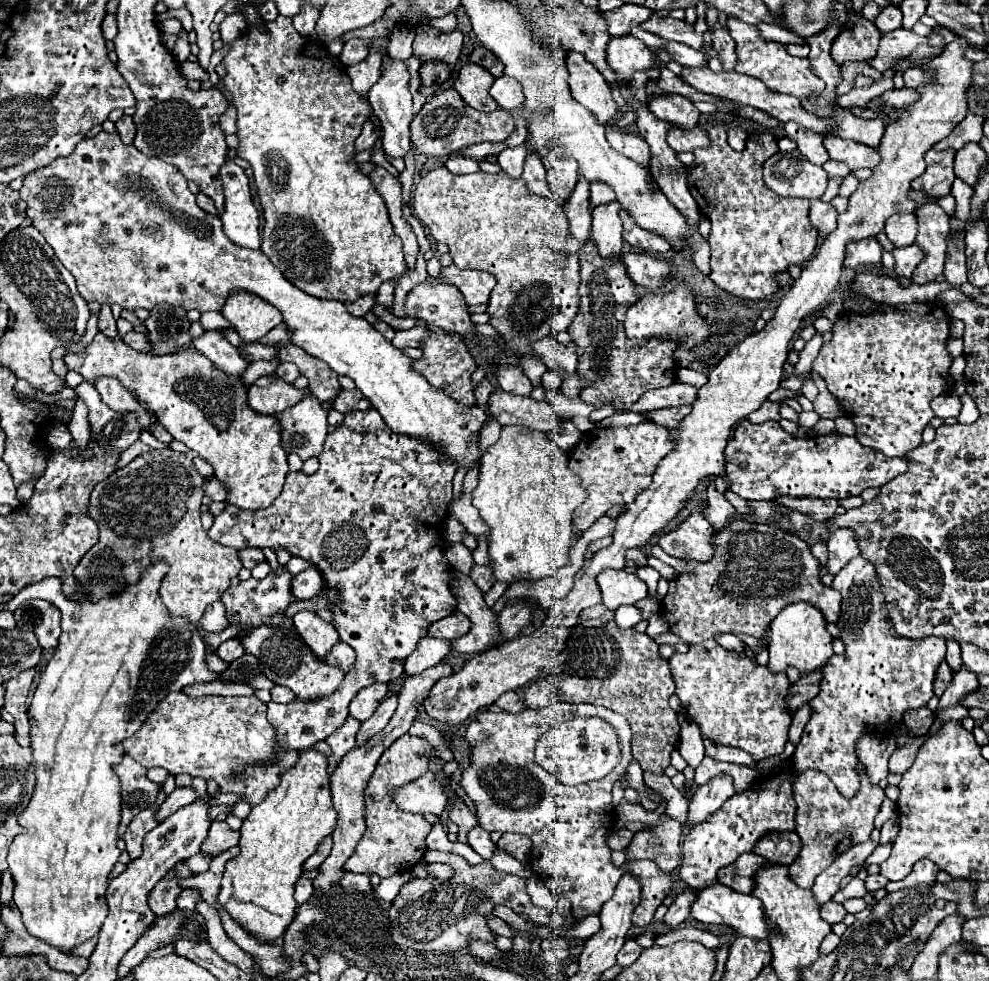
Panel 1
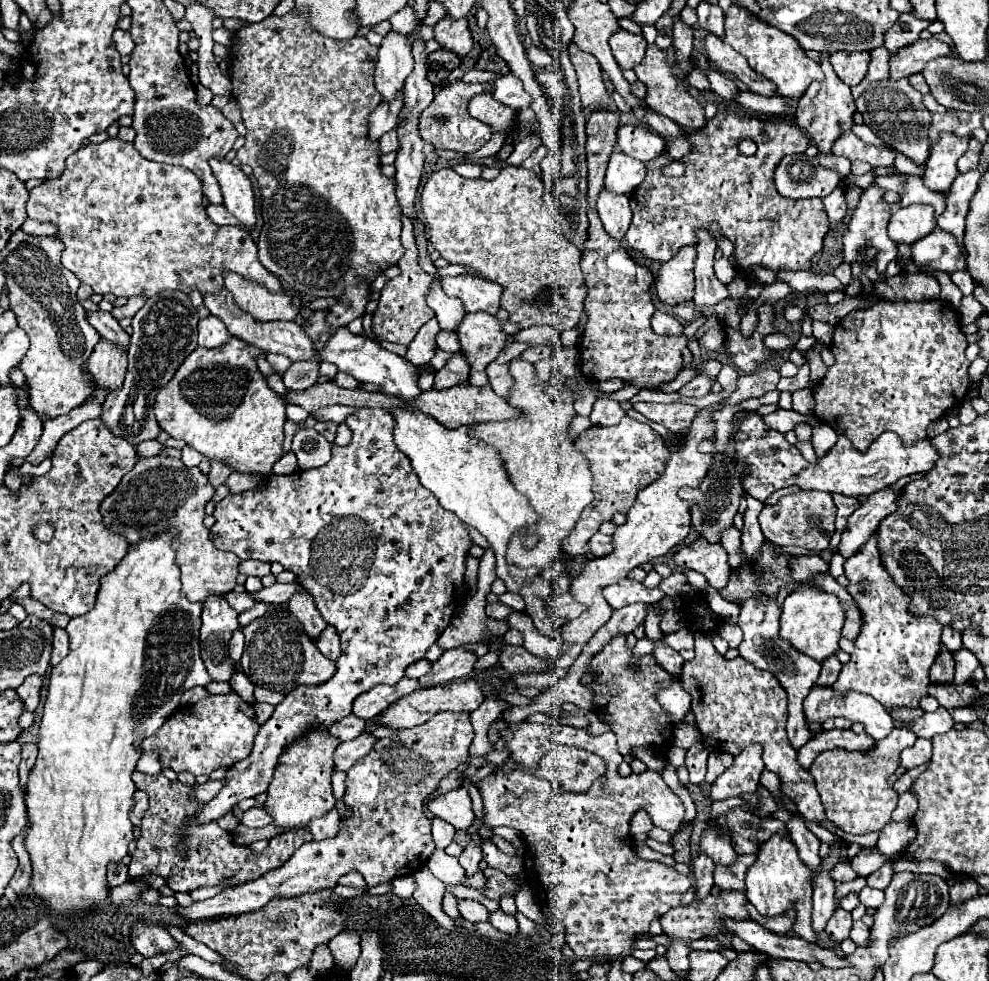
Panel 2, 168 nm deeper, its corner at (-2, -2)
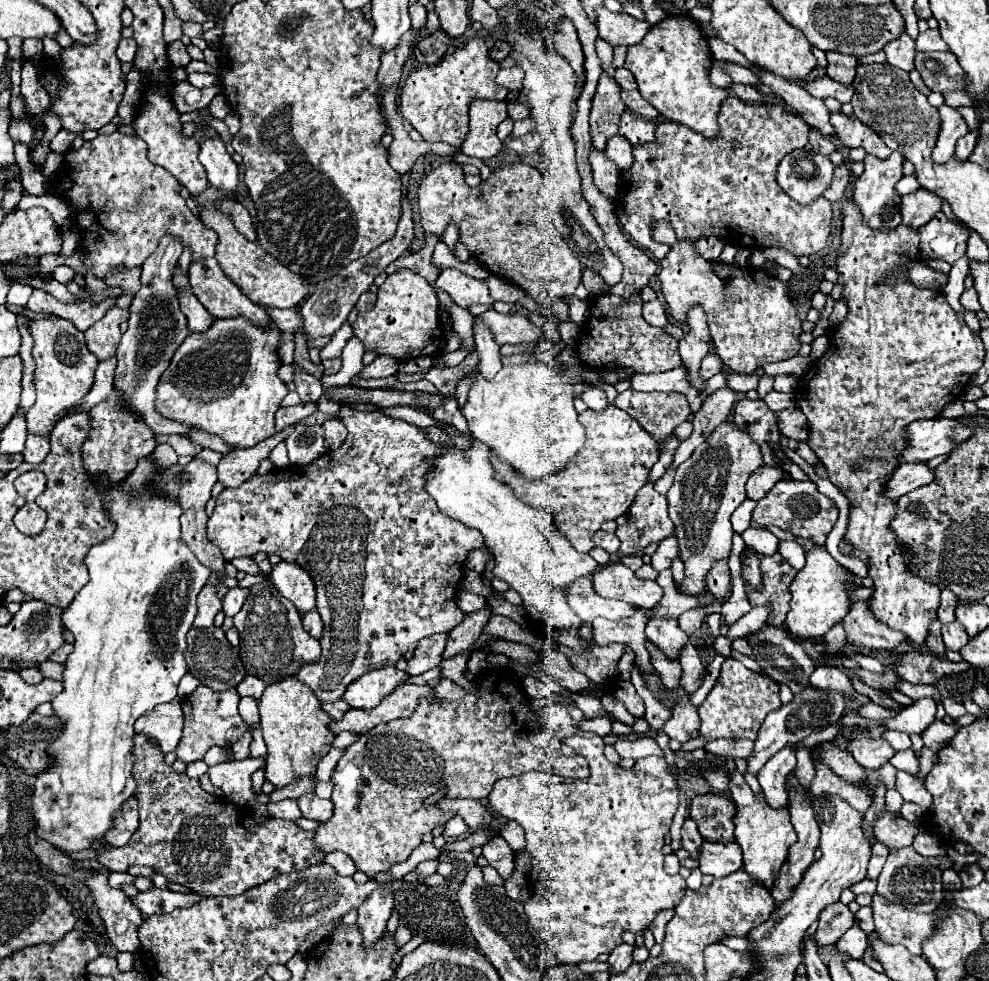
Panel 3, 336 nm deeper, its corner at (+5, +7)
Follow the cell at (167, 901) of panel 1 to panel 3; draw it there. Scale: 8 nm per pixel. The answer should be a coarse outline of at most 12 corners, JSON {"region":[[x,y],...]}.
{"region":[[112,872],[108,876],[110,886],[122,888],[124,884],[134,884],[136,876]]}

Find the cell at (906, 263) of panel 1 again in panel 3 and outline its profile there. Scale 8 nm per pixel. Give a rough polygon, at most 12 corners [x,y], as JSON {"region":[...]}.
{"region":[[938,212],[918,228],[924,258],[954,264],[968,232]]}

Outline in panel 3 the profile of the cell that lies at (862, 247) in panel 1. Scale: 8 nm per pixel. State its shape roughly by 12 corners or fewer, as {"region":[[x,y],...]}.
{"region":[[900,152],[886,160],[866,156],[852,200],[864,224],[901,224]]}

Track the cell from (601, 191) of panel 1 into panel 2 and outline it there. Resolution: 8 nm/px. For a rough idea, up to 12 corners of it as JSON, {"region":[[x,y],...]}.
{"region":[[615,149],[605,187],[631,193],[645,179],[645,165]]}

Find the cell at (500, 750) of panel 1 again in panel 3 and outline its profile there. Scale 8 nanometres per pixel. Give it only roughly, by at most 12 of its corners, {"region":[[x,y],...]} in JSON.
{"region":[[662,756],[488,794],[532,858],[524,912],[560,964],[684,898]]}

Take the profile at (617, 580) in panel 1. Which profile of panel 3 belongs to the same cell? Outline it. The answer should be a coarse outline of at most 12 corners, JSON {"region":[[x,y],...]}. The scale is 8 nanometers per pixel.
{"region":[[622,562],[592,576],[594,590],[650,610],[664,596],[640,580]]}

